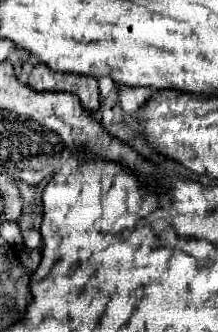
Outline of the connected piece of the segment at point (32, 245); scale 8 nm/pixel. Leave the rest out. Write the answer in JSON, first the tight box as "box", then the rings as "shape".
{"box":[22,229,42,251],"shape":[[[36,229],[22,231],[22,237],[24,237],[24,247],[28,247],[30,251],[40,247],[40,241],[42,241],[42,237],[40,237],[40,231],[36,231]]]}

